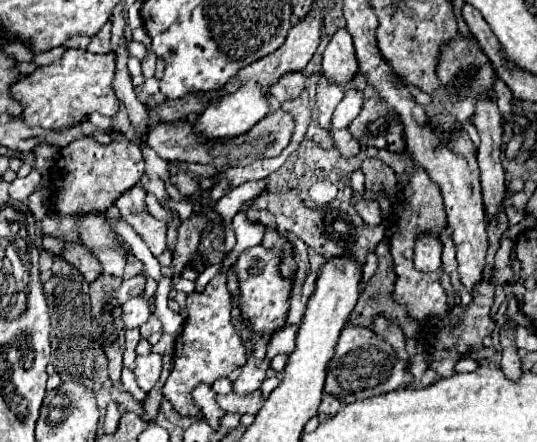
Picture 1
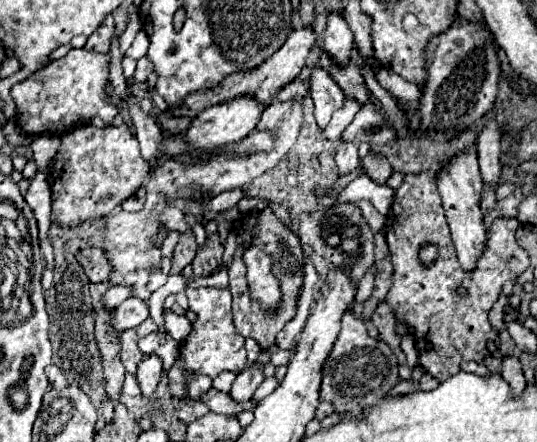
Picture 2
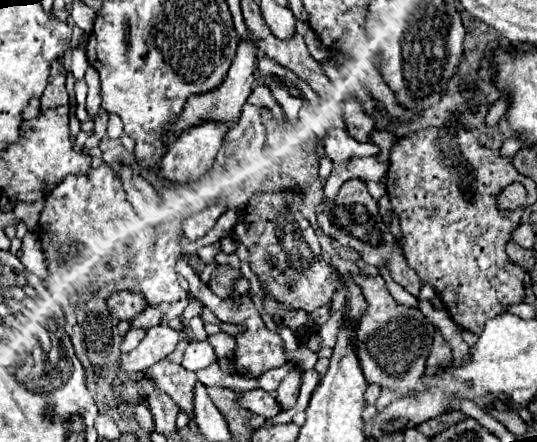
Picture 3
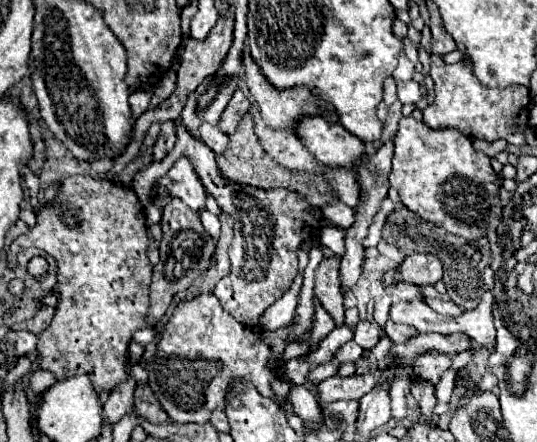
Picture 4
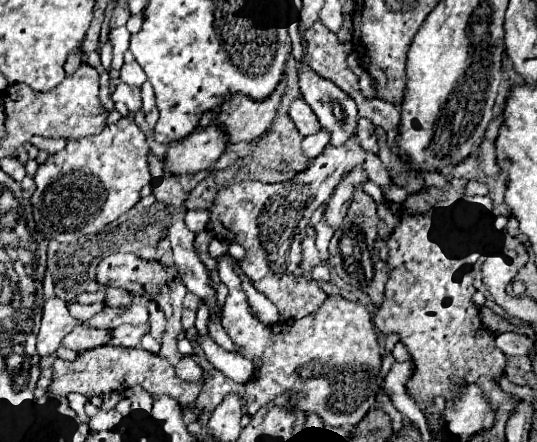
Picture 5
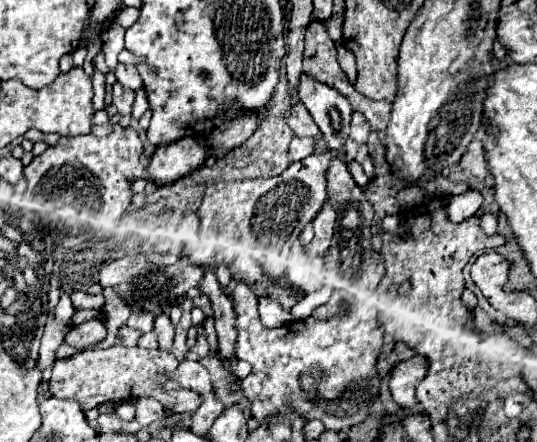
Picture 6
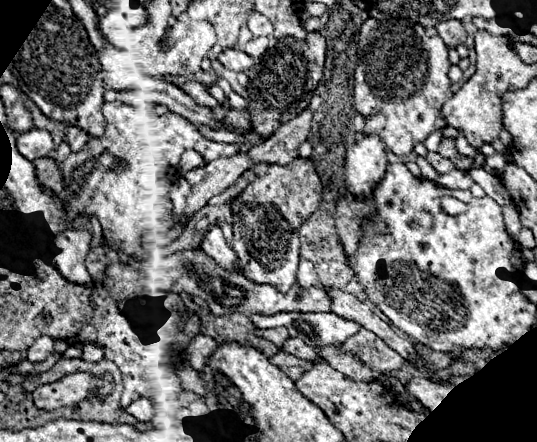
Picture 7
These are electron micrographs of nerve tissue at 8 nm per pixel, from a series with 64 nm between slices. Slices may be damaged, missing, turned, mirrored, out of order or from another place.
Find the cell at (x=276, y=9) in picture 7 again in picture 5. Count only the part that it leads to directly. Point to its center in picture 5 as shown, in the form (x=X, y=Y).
(x=114, y=299)

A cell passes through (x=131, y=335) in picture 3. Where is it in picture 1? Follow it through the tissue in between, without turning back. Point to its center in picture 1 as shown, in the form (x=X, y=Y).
(x=135, y=287)

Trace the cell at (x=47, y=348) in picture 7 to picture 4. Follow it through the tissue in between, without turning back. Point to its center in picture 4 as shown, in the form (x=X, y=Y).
(x=15, y=345)

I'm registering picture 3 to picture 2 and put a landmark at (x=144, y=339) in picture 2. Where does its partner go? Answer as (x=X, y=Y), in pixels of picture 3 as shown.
(x=182, y=364)

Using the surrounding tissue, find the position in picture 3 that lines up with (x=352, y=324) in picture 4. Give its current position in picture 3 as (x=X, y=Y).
(x=217, y=339)

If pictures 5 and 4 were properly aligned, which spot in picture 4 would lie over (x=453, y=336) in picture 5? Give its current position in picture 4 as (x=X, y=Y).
(x=83, y=336)

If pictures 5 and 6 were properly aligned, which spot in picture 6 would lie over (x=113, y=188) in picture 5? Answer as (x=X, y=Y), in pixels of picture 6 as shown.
(x=107, y=186)

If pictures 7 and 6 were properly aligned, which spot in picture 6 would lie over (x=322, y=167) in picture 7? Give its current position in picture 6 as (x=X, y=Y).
(x=193, y=201)

